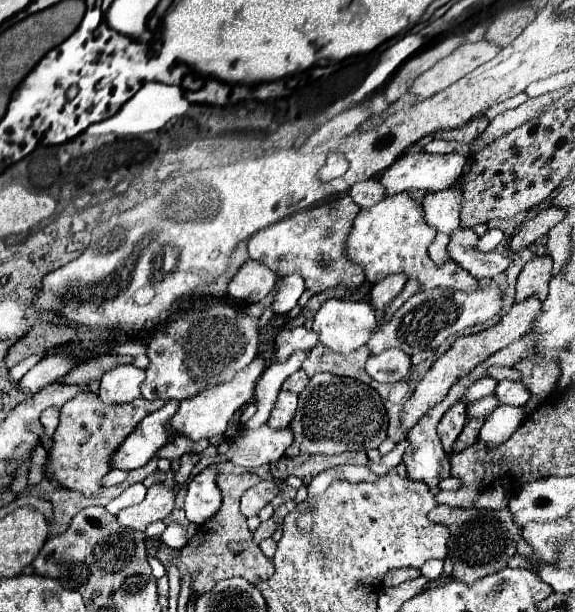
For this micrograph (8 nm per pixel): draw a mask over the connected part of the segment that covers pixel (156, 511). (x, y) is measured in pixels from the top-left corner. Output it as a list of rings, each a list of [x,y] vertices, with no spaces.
[[[157,484],[147,490],[147,496],[141,504],[121,510],[117,514],[117,522],[125,528],[145,532],[149,524],[165,520],[167,514],[173,510],[173,504],[175,504],[173,490],[167,488],[165,484]]]

